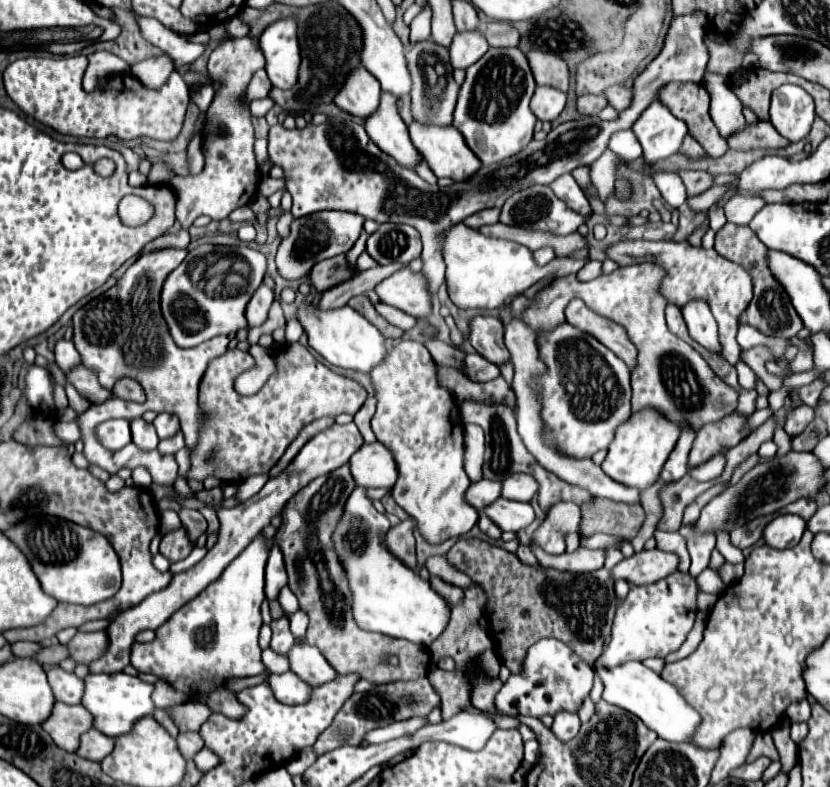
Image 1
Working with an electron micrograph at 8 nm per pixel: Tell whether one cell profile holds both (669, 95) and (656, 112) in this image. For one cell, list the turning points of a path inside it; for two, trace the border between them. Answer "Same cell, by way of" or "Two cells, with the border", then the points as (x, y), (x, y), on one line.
Two cells, with the border (656, 98), (663, 105), (666, 105), (675, 117), (682, 119), (687, 124), (688, 134)

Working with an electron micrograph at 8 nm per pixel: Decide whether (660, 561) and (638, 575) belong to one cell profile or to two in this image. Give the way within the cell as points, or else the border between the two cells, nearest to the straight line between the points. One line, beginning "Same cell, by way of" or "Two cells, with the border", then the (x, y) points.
Same cell, by way of (642, 579)

